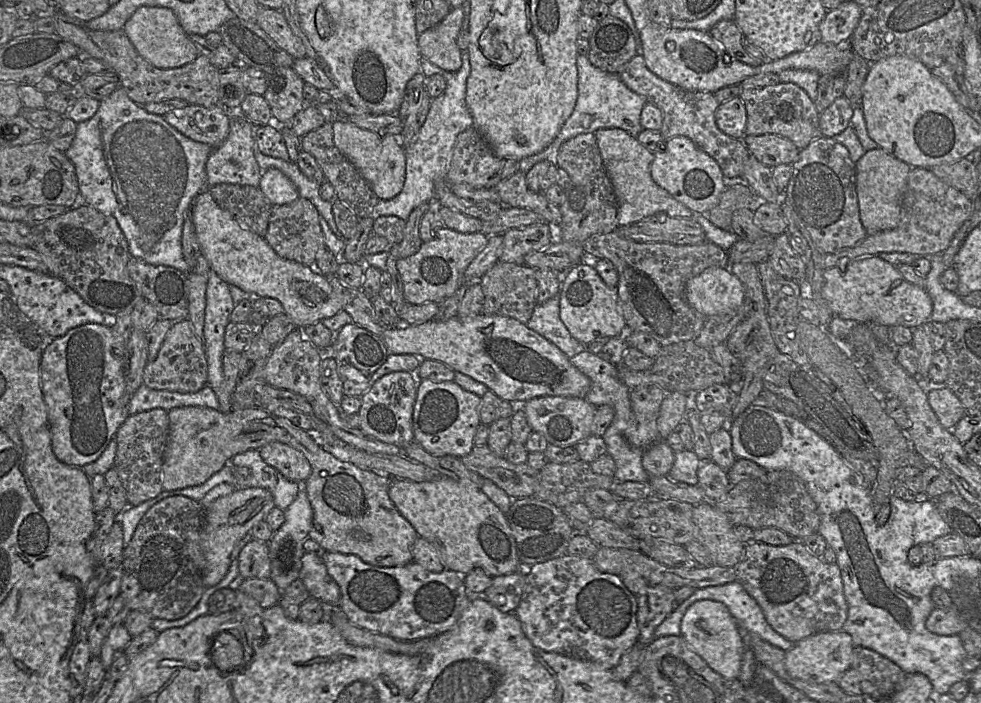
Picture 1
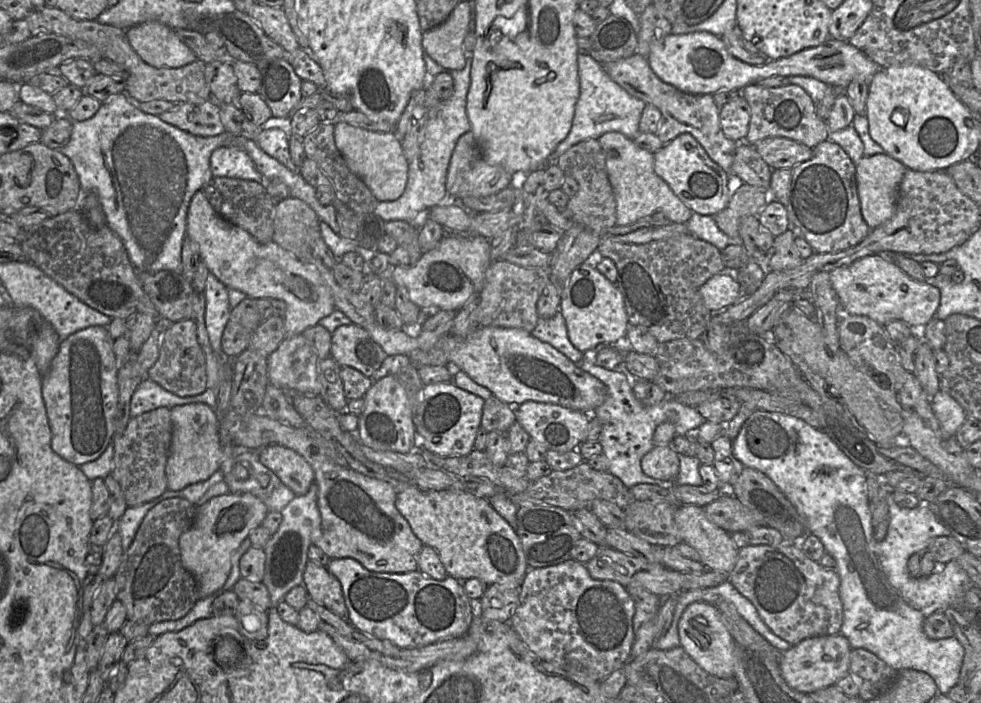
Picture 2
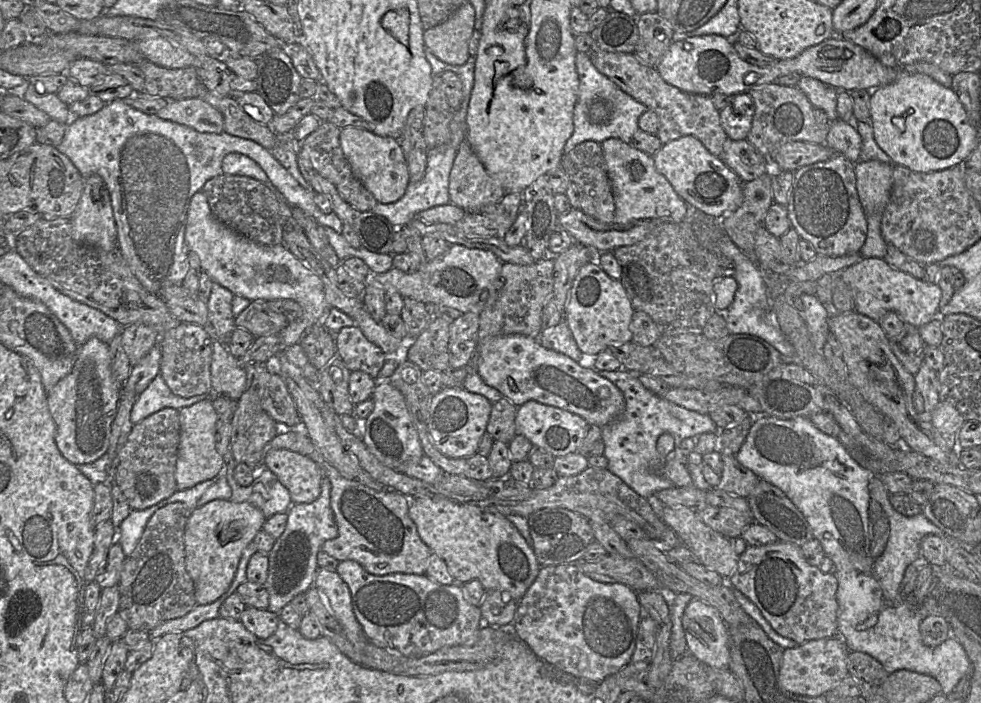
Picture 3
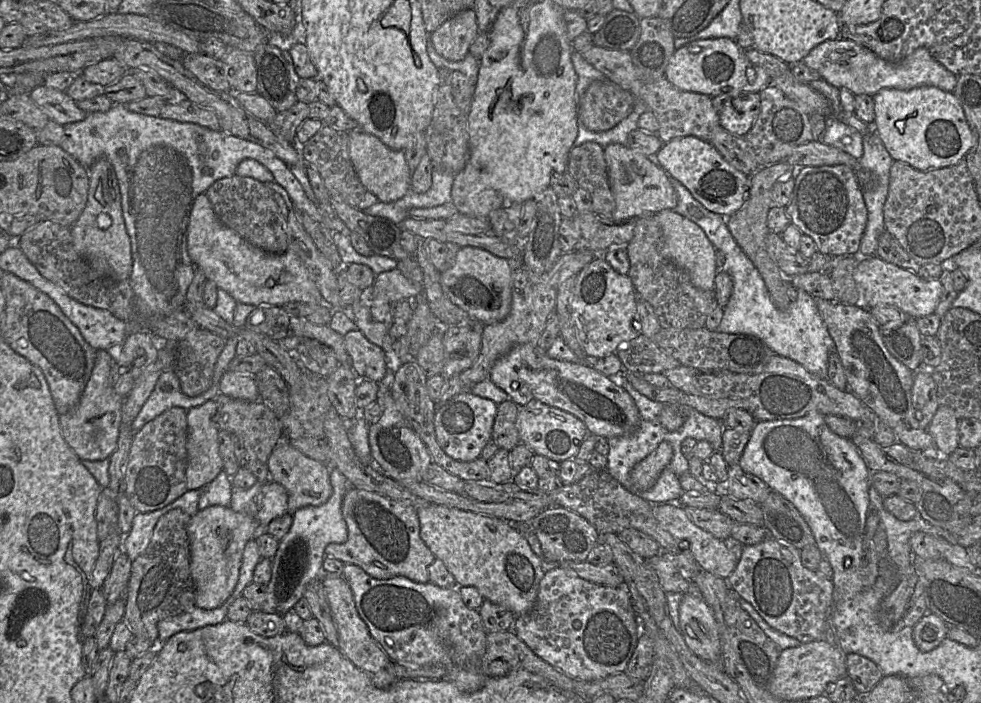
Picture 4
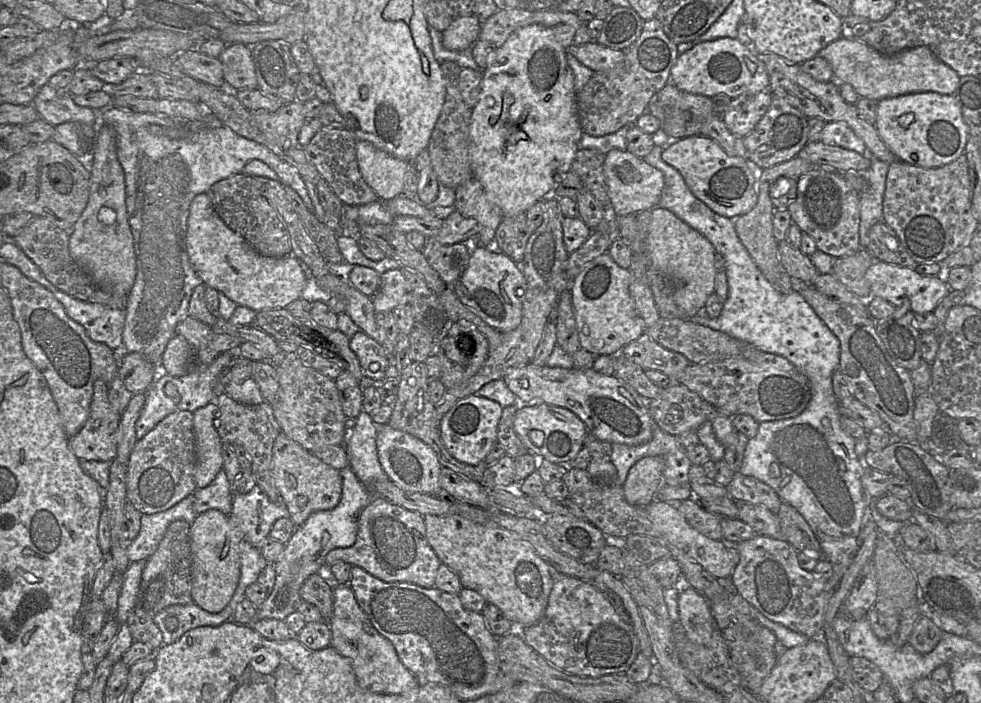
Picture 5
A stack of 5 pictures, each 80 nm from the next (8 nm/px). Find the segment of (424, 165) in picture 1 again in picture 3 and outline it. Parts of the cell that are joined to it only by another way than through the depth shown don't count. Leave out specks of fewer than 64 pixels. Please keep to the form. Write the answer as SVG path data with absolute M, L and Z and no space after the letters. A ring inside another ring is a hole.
M426 48L425 56L432 67L434 76L441 75L445 71L452 71L459 76L463 84L463 99L460 107L455 111L454 119L450 124L451 139L448 143L429 149L427 152L427 166L424 177L418 182L410 181L405 194L398 201L389 204L377 202L373 212L385 217L393 226L403 227L408 225L419 212L429 208L450 203L449 176L453 166L459 145L466 139L467 124L466 116L471 92L474 85L474 71L476 57L470 53L470 57L463 65L451 65L441 61L429 49Z

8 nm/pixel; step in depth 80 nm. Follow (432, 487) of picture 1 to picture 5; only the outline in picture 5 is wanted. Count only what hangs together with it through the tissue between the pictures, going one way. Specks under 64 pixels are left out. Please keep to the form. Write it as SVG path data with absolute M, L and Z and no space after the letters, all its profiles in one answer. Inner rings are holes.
M426 515L423 516L423 519L426 527L426 539L429 545L439 558L440 562L457 574L461 585L464 588L476 591L488 604L493 604L499 608L510 621L513 623L518 623L523 627L534 625L543 617L554 581L550 575L550 565L536 553L530 542L522 539L518 534L496 524L476 523L459 515Z

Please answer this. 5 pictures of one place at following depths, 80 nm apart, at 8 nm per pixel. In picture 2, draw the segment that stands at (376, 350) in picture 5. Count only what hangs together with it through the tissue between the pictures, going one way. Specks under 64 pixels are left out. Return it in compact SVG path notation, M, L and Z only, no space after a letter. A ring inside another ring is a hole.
M352 323L332 333L330 356L341 367L353 367L371 378L388 355L365 328Z

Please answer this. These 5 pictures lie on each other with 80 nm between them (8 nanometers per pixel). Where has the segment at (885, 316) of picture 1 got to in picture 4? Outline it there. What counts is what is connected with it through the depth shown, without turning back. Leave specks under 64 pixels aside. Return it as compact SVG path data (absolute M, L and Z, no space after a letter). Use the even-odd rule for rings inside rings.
M877 256L862 257L862 259L854 270L853 278L861 293L863 307L871 309L878 305L893 306L915 320L935 313L943 293L939 279L923 279L916 273Z

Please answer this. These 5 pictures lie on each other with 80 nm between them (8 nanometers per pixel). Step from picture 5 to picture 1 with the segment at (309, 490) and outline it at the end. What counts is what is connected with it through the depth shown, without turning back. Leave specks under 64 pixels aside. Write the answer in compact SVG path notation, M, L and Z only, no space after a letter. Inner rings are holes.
M270 442L259 449L262 459L288 480L303 483L311 474L311 466L302 452L281 442Z

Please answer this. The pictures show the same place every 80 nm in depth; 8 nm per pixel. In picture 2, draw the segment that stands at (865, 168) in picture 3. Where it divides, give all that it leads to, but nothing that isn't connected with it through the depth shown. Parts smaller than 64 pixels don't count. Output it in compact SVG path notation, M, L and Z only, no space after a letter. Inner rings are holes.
M886 153L863 156L856 164L856 186L861 214L870 229L886 222L893 215L898 188L906 169L902 163Z

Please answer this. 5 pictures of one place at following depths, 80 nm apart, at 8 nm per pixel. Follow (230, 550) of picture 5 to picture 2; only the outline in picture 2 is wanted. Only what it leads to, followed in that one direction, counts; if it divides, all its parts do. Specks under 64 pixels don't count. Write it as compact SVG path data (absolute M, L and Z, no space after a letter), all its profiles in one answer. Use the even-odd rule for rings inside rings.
M228 493L213 497L197 507L192 527L179 539L184 567L197 583L198 599L220 590L231 571L231 556L250 532L262 524L268 513L265 504L250 493Z

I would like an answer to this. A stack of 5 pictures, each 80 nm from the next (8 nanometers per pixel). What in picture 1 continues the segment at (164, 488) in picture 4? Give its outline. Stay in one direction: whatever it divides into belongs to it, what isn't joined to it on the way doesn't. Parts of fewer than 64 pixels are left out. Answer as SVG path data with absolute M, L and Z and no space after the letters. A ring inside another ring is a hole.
M162 408L129 415L118 428L114 468L125 490L128 506L137 506L163 491L162 464L169 435L167 411Z

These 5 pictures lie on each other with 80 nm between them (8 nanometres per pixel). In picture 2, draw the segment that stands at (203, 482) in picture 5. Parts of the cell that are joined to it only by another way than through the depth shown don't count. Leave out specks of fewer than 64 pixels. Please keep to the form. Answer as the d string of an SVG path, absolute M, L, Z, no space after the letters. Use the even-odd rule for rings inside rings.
M204 403L177 405L170 409L172 441L166 463L167 490L177 491L188 485L207 480L220 469L224 451L219 435L215 410Z

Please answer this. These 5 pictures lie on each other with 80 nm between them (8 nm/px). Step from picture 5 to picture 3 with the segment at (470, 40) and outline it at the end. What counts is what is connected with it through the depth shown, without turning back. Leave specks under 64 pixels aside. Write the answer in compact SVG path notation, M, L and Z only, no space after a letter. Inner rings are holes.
M465 2L447 20L425 30L426 48L447 64L465 64L470 57L468 45L475 31L475 18L473 5Z

